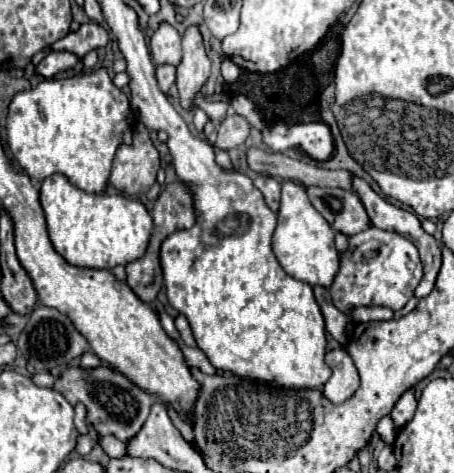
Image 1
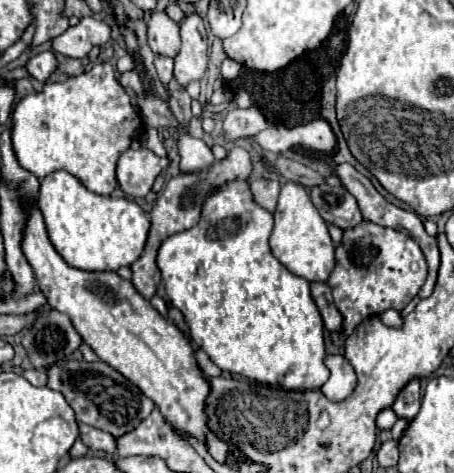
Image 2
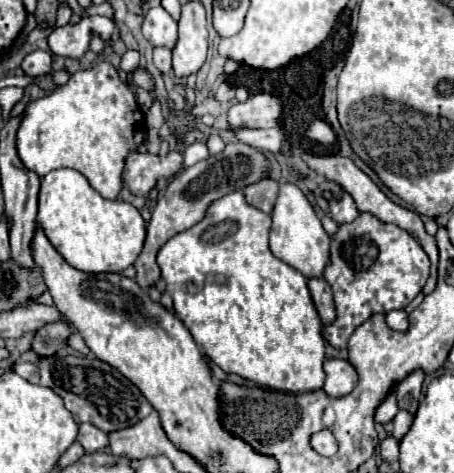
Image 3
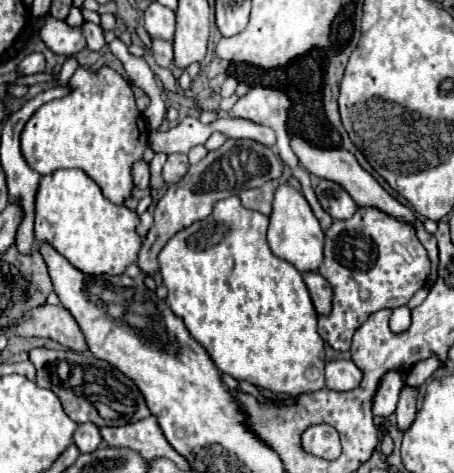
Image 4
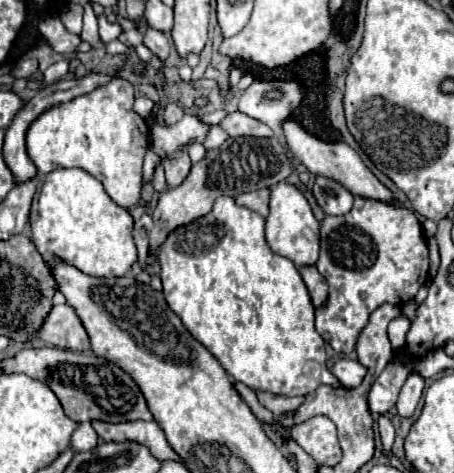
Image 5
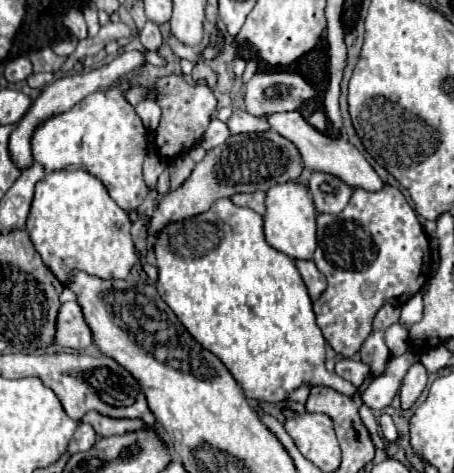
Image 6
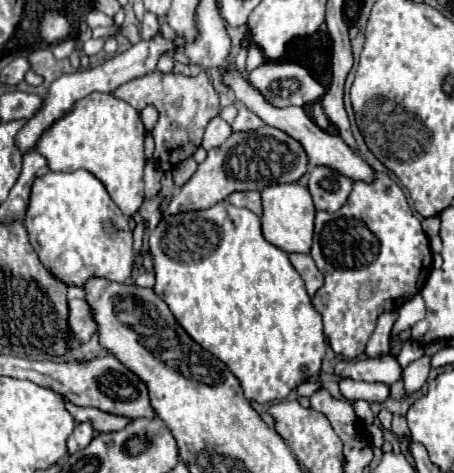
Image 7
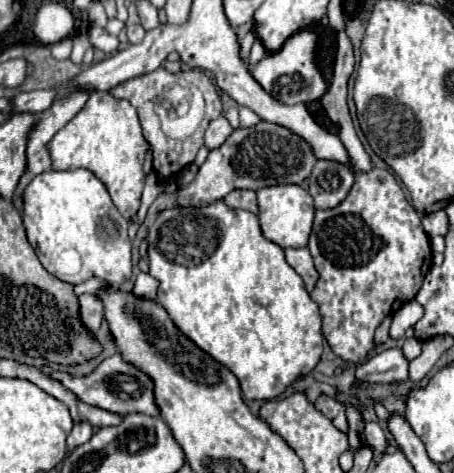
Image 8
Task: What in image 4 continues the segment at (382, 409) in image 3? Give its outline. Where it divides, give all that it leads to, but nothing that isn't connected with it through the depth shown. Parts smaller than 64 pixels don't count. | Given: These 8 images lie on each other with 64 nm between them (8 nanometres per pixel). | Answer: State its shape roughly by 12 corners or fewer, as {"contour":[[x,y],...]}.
{"contour":[[388,370],[374,396],[374,416],[388,418],[396,402],[404,374]]}

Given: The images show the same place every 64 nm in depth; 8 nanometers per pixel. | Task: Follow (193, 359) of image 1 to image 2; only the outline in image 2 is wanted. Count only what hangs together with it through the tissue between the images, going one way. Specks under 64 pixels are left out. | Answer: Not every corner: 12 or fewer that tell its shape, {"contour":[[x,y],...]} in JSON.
{"contour":[[196,348],[198,366],[208,378],[216,378],[222,370]]}

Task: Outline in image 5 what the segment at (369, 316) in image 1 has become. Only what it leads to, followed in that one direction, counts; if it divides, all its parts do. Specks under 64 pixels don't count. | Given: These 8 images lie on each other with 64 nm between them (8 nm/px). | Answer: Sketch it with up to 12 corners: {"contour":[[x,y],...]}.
{"contour":[[404,316],[390,322],[394,350],[402,350],[410,320]]}

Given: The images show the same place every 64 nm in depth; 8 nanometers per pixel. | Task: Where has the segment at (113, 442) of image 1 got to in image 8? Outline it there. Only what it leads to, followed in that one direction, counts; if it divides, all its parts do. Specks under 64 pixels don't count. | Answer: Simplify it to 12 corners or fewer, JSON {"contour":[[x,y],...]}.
{"contour":[[74,424],[68,434],[68,450],[88,442],[90,424]]}

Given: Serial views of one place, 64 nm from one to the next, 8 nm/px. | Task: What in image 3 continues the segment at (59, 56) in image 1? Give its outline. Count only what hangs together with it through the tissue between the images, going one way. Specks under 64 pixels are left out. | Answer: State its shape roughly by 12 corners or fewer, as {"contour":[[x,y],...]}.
{"contour":[[44,50],[28,54],[22,70],[28,76],[50,72],[52,54]]}

